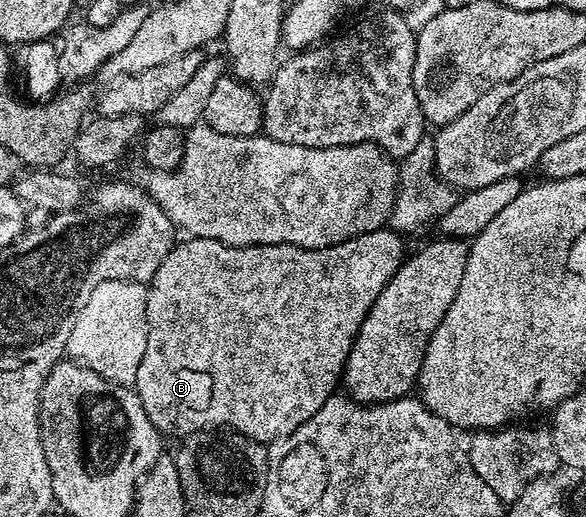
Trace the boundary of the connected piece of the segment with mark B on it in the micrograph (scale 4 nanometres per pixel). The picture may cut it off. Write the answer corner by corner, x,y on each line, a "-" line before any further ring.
382,227
370,233
349,238
337,245
323,249
302,249
295,245
224,245
215,239
189,237
181,239
169,250
167,259
159,263
159,271
155,271
153,280
147,285
147,351
143,351
143,359
139,363
135,392
143,411
150,423
162,435
184,439
190,433
202,431
232,431
252,441
268,443
278,441
281,437
291,435
329,397
334,396
339,378
345,372
345,360
357,338
359,327
379,291
397,273
402,261
406,260
406,238
392,227

